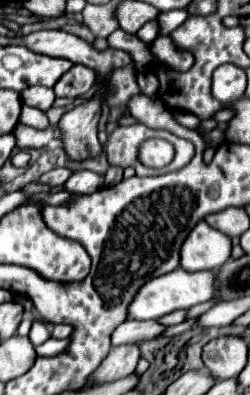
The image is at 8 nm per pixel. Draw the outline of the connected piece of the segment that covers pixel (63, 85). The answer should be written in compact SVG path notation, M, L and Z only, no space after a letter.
M76 64L56 82L54 92L56 96L64 96L64 98L80 98L80 96L90 94L94 82L96 82L94 70Z

